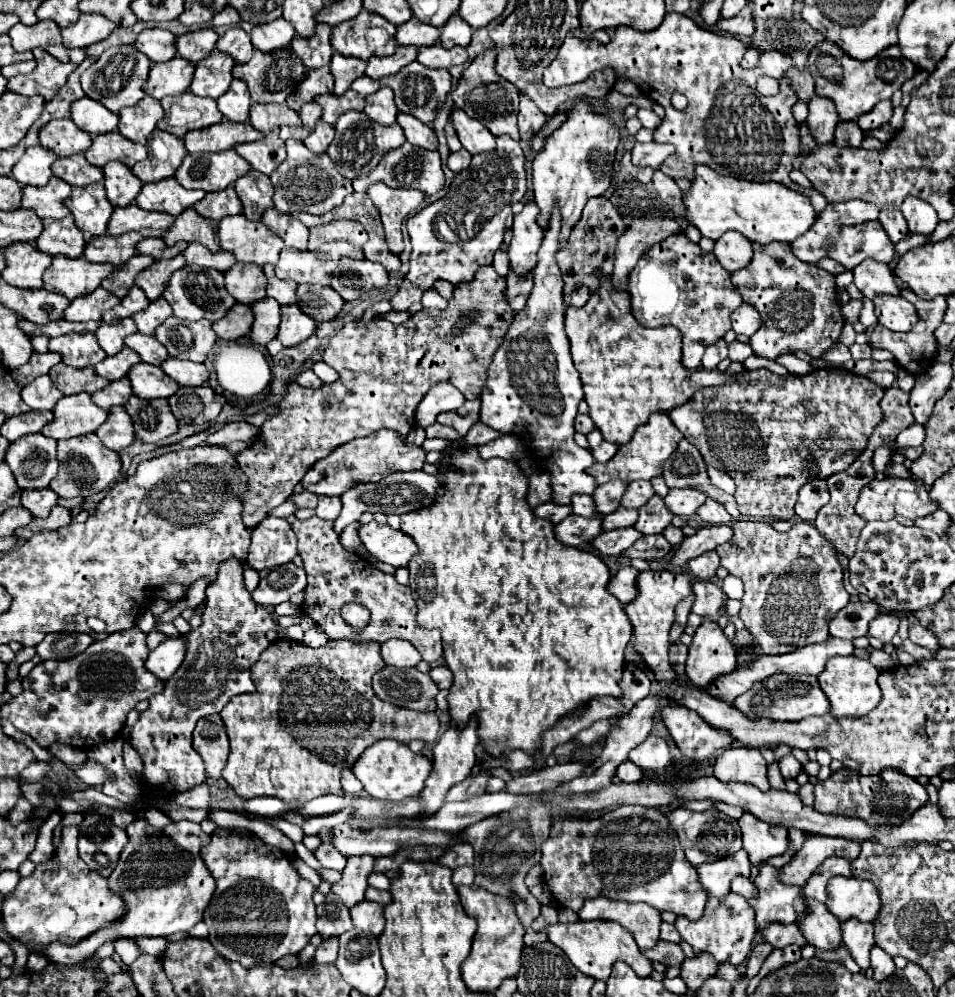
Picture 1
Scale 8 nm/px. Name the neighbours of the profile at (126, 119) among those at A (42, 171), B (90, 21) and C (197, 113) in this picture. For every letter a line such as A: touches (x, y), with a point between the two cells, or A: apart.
A: apart
B: apart
C: touches (163, 113)

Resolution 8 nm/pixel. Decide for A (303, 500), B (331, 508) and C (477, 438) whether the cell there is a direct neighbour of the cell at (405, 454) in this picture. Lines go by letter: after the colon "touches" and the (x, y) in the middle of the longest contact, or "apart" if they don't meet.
A: touches (311, 492)
B: touches (328, 495)
C: apart

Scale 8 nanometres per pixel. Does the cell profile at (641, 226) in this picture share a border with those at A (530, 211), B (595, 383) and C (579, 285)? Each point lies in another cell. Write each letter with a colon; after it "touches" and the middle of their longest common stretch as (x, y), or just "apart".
A: apart
B: touches (614, 285)
C: touches (615, 250)

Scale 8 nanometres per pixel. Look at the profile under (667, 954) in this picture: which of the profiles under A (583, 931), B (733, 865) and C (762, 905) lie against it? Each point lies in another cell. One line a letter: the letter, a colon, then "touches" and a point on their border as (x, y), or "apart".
A: touches (646, 957)
B: apart
C: apart

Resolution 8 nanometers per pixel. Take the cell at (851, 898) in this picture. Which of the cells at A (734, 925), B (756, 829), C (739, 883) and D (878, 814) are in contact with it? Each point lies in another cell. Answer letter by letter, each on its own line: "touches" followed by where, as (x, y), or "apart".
A: apart
B: apart
C: apart
D: apart

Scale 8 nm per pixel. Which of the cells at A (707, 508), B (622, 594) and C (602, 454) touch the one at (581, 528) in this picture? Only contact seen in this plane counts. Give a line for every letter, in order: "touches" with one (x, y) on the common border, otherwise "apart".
A: apart
B: apart
C: apart

